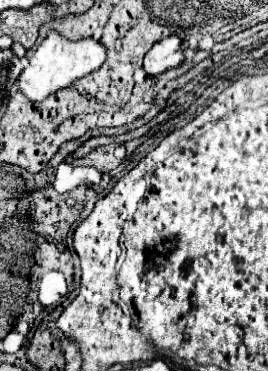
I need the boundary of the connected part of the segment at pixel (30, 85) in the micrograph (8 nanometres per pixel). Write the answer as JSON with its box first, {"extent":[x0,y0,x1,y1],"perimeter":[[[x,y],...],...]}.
{"extent":[18,30,106,102],"perimeter":[[[50,30],[48,36],[42,40],[38,50],[30,56],[28,68],[20,74],[18,88],[26,94],[28,100],[40,102],[46,96],[54,94],[60,88],[70,86],[76,78],[100,68],[106,62],[106,46],[96,38],[80,38],[68,40],[58,30]]]}

